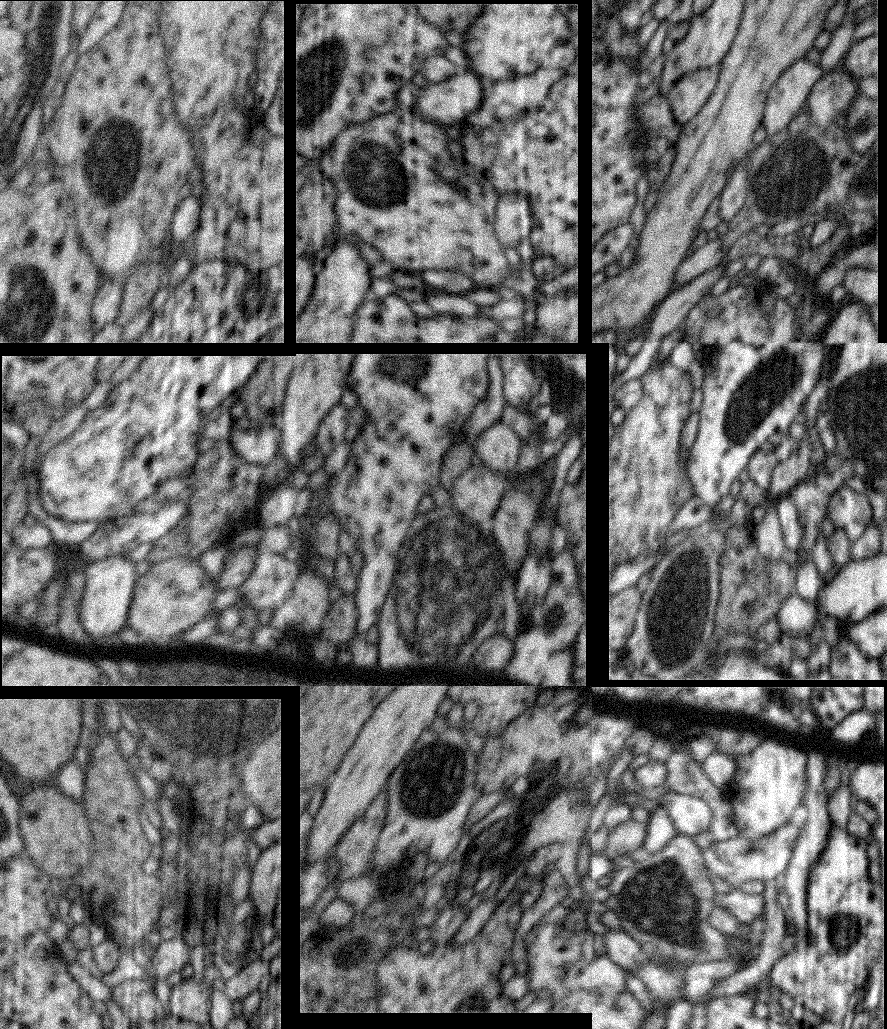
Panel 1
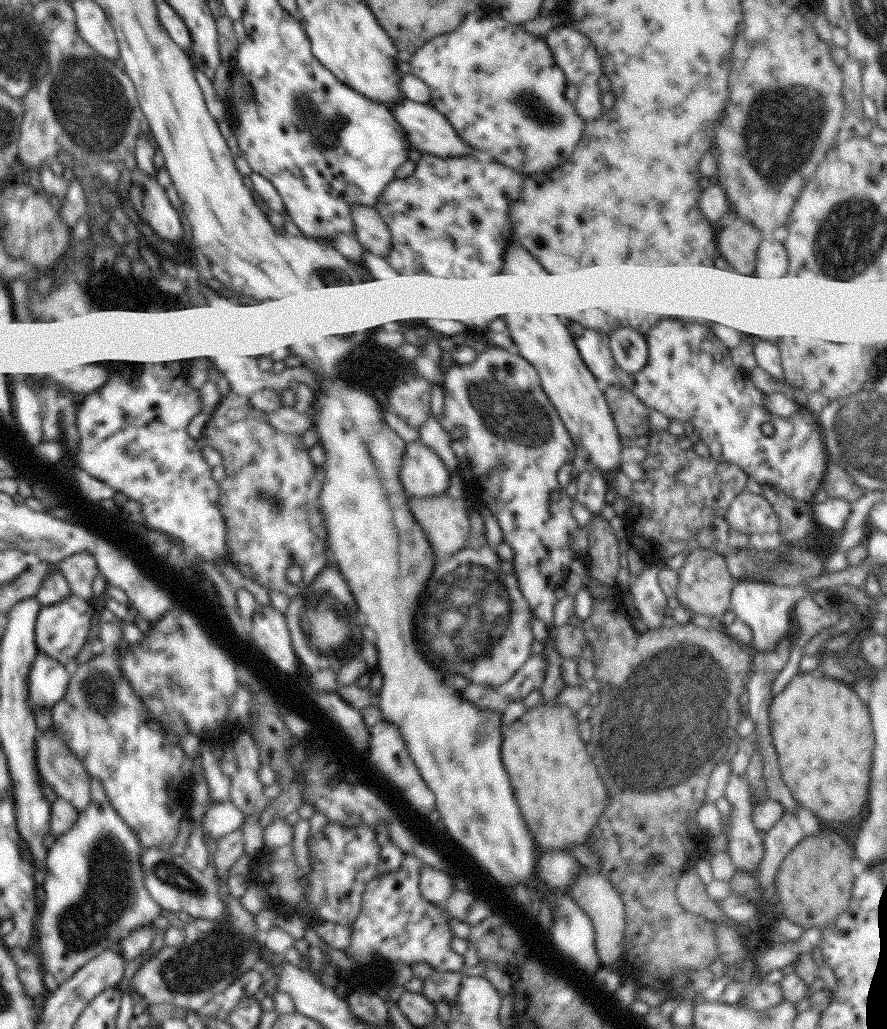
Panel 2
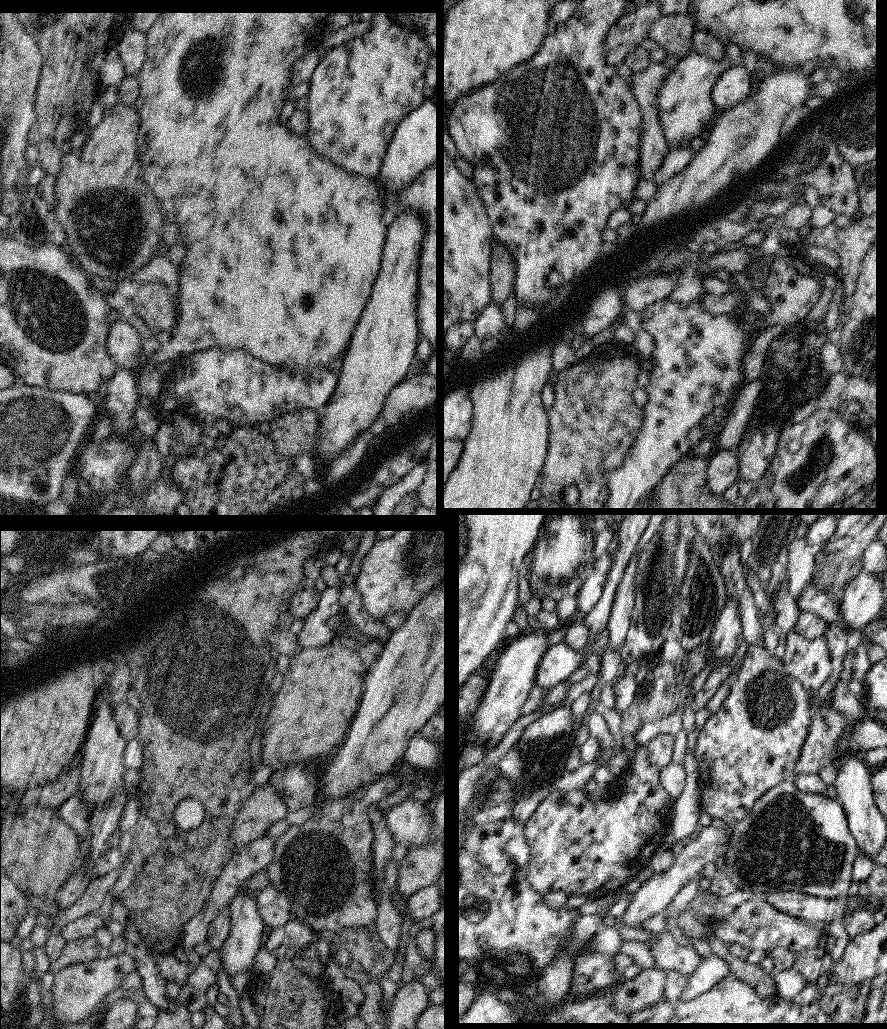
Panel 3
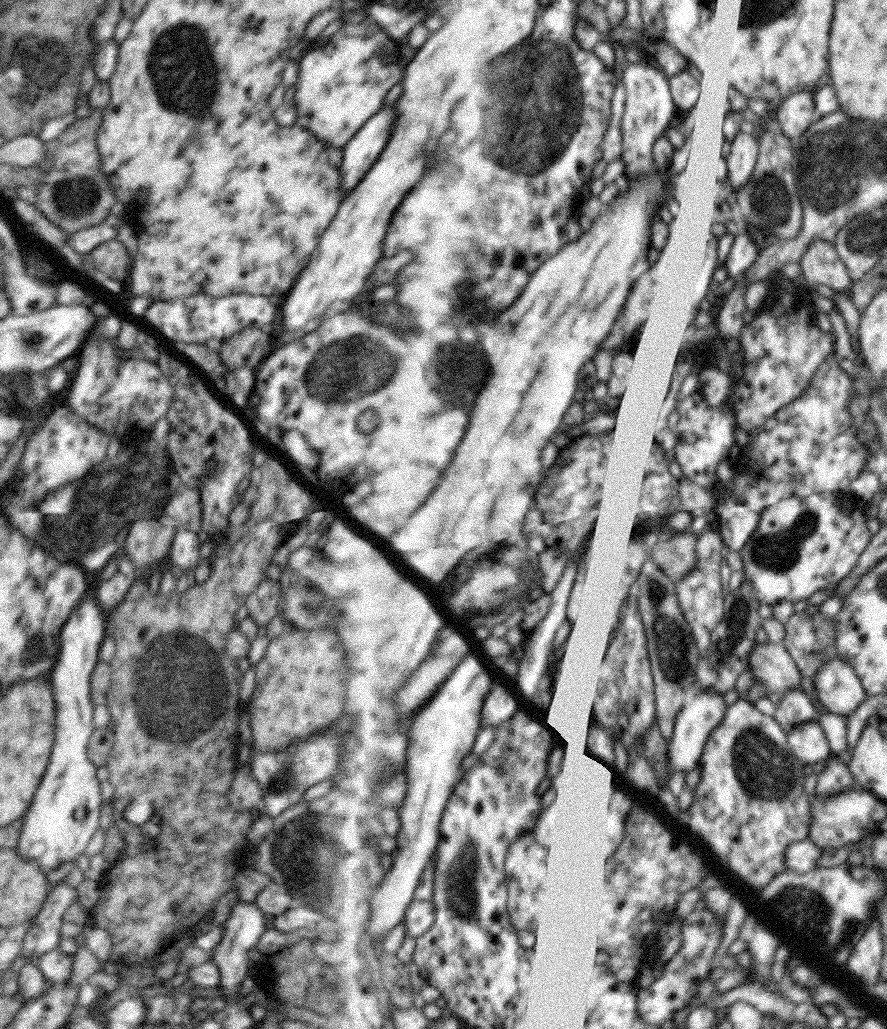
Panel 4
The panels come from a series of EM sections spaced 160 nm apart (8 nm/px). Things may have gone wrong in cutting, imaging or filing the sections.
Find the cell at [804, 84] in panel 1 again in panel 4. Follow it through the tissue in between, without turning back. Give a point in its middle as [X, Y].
[743, 153]

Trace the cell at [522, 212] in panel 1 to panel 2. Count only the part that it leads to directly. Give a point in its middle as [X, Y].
[372, 232]

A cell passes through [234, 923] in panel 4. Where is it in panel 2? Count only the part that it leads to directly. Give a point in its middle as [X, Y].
[573, 940]

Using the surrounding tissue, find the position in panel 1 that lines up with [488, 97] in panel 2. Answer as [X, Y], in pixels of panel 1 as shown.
[352, 68]

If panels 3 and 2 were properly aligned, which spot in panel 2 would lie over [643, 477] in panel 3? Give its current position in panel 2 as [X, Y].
[208, 545]

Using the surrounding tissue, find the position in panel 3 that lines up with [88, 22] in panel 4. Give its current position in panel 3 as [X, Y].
[109, 41]

